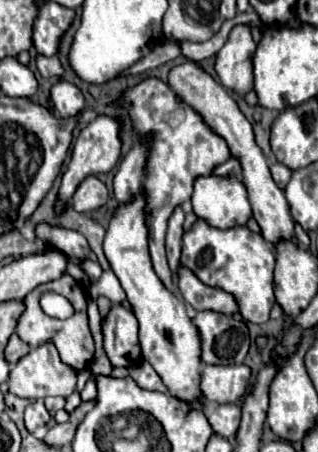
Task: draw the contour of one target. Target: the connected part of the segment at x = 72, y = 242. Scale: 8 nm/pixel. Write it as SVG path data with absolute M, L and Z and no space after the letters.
M41 222L41 224L37 224L35 234L37 234L37 238L41 242L45 242L45 244L61 250L61 252L65 252L67 256L73 256L75 260L87 258L89 252L91 252L87 240L77 230L69 230L69 228L57 226L57 224Z

